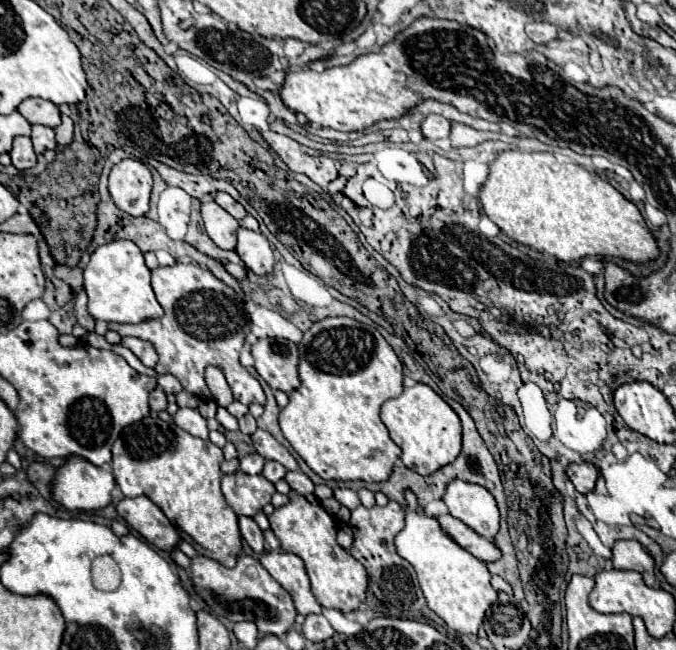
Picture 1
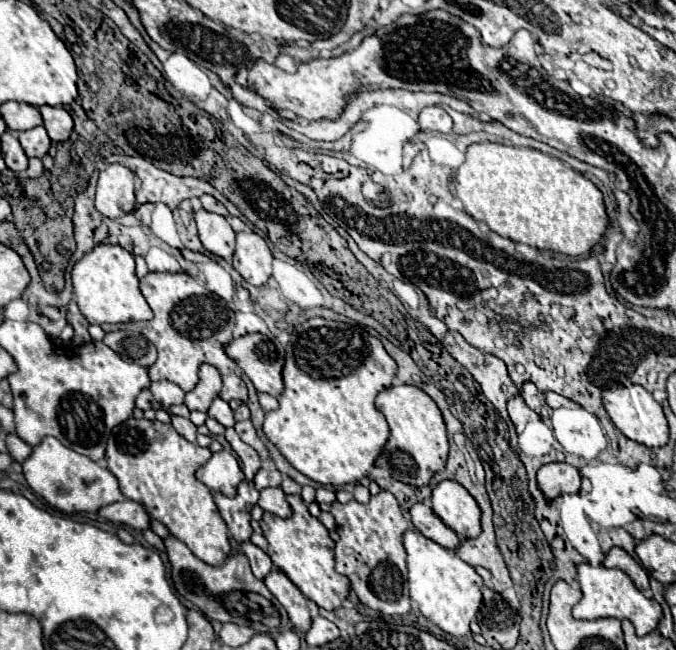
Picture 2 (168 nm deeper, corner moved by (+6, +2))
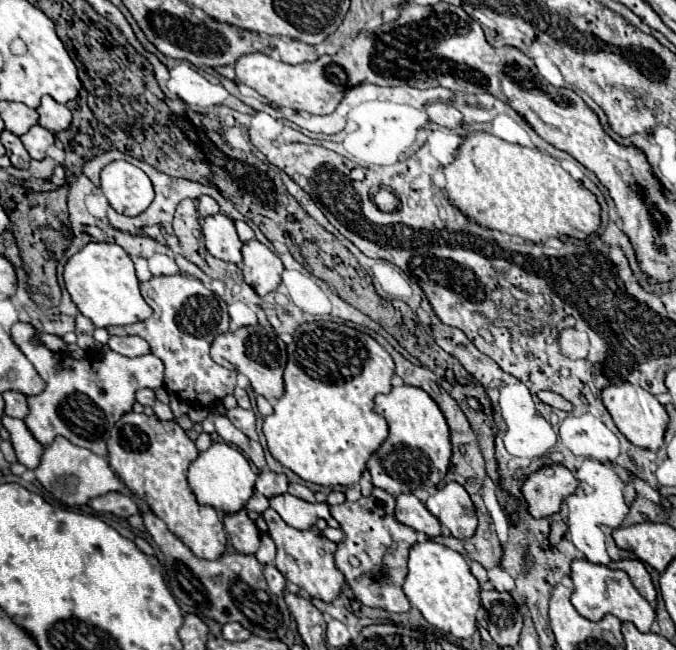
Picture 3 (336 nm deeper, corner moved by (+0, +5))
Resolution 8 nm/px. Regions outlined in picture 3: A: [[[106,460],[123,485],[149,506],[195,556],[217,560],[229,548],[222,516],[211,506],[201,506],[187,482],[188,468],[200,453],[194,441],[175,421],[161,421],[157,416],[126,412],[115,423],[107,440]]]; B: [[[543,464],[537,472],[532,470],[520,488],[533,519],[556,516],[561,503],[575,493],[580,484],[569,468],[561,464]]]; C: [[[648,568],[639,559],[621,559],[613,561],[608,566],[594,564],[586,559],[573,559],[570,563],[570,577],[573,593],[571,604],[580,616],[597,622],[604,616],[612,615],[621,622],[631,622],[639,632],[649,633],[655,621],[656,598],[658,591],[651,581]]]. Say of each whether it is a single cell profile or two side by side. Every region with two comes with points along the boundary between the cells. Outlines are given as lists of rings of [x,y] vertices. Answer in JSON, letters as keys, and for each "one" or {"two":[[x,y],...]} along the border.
{"A":"one","B":"one","C":{"two":[[607,566],[624,571],[632,585],[653,607]]}}

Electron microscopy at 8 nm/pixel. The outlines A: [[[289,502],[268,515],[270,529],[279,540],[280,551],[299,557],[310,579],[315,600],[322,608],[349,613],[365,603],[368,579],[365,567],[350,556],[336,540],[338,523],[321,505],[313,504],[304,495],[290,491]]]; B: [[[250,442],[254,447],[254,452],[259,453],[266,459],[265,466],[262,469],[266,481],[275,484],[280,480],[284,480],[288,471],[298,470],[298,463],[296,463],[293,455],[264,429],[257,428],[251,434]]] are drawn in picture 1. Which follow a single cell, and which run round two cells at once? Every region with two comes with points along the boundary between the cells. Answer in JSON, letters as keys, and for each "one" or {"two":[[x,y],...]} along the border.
{"A":"one","B":{"two":[[266,460],[276,460],[288,470]]}}

